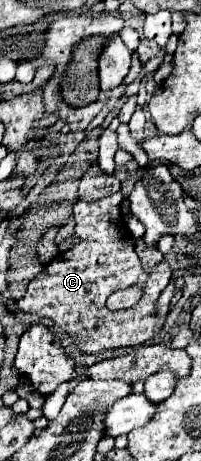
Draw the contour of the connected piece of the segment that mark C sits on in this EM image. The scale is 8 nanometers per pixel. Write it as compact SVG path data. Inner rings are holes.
M118 191L94 202L78 201L73 206L76 236L80 242L66 252L60 252L34 280L30 280L26 294L16 300L16 308L28 314L38 314L54 322L58 330L68 332L74 344L84 354L102 354L106 350L140 346L154 338L162 324L154 318L154 302L172 278L168 260L158 262L146 270L134 252L134 240L127 236L115 219L123 219L120 202L124 195ZM140 286L142 298L132 308L110 312L106 298L120 288Z

